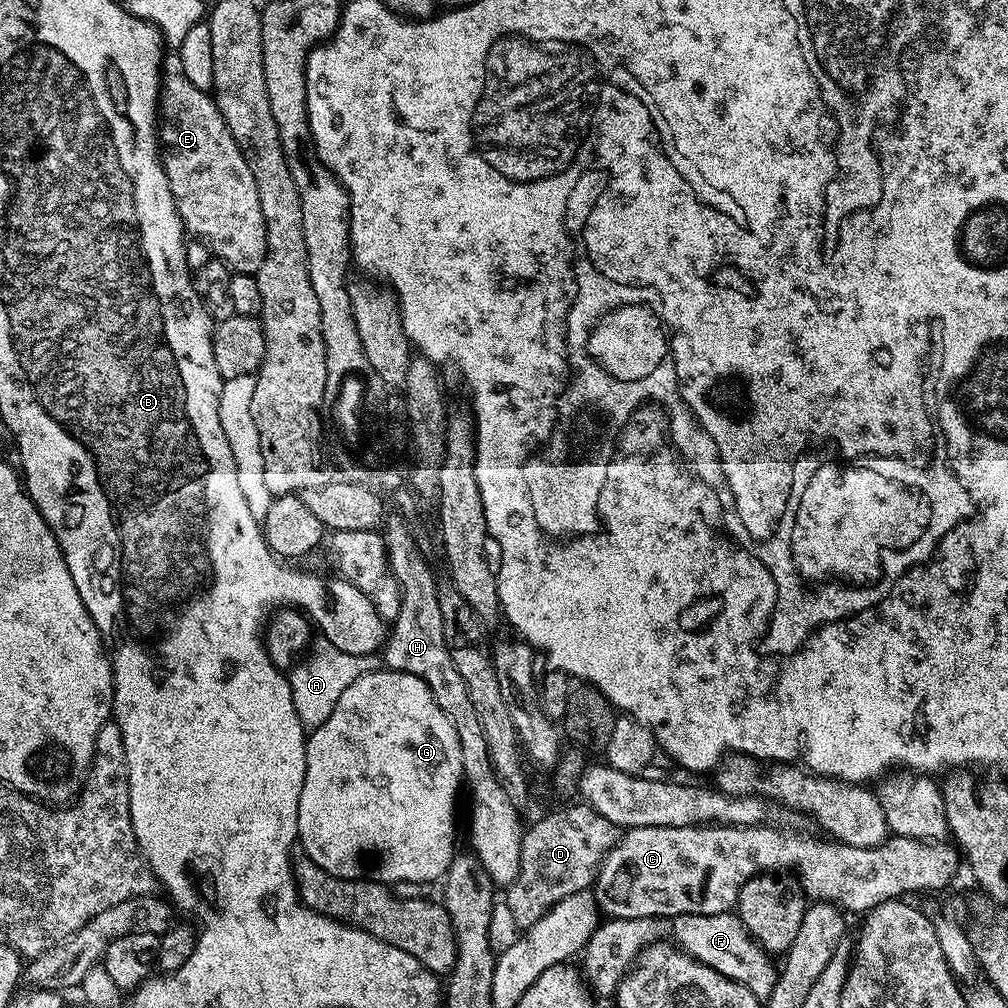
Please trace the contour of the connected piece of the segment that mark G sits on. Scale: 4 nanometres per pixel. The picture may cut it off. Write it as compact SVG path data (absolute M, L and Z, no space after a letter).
M373 670L354 678L354 682L350 682L350 686L342 690L342 698L338 698L334 710L330 710L330 718L326 718L322 726L313 728L307 733L306 778L302 782L302 798L298 800L298 844L303 855L309 856L315 864L322 866L326 874L340 876L343 880L374 880L389 886L400 880L432 884L447 873L450 862L458 854L456 799L459 798L461 785L464 784L462 742L458 738L454 722L450 722L442 706L438 706L430 686L426 686L422 678L409 672L380 671Z

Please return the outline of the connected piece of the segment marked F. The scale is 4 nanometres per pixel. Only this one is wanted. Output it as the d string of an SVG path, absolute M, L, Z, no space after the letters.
M735 911L709 916L673 916L670 924L671 939L681 952L694 957L700 964L710 966L710 970L718 970L718 974L746 986L760 1001L767 1001L776 985L777 965L776 968L772 965L773 957L748 933Z

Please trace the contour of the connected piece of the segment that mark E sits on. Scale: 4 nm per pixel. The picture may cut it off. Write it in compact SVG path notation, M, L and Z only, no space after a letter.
M178 70L163 77L160 86L160 103L158 105L158 147L160 149L160 161L166 170L166 182L170 194L176 203L176 209L180 215L180 221L184 224L185 233L189 237L199 238L210 249L211 255L223 264L228 265L236 274L255 274L262 266L262 258L266 258L266 218L262 218L262 202L258 202L258 186L254 186L254 174L250 174L250 166L222 114L218 110L215 99L209 93L198 90L198 86L193 86L190 78L186 78Z

